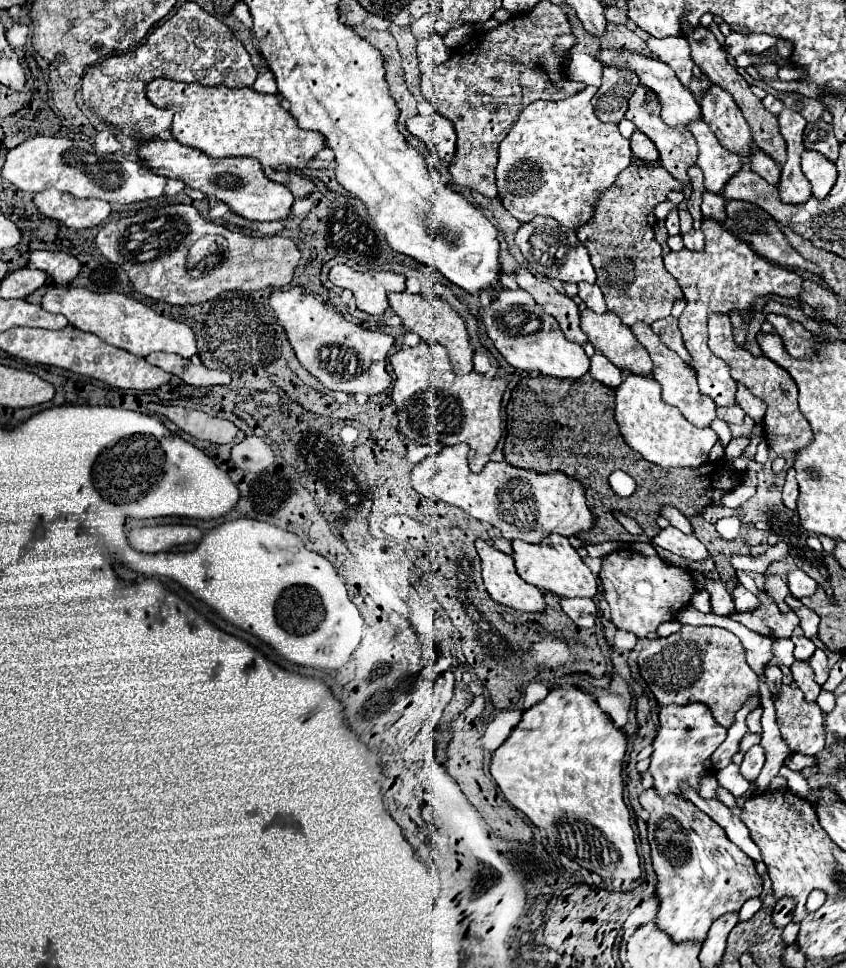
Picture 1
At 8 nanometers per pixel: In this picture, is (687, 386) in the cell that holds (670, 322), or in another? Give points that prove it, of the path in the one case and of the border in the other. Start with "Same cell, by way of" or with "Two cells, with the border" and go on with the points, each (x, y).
Two cells, with the border (651, 326), (653, 331), (661, 338), (661, 341), (671, 351), (675, 351), (685, 363), (692, 366)

